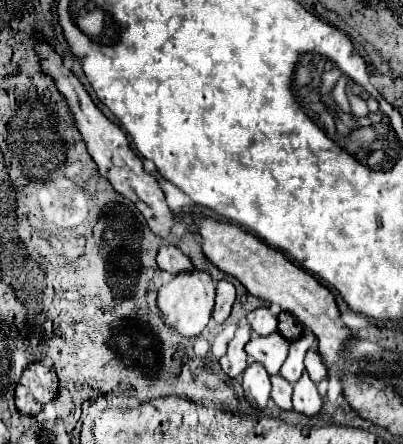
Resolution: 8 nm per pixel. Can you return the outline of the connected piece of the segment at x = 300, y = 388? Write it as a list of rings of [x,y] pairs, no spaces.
[[[308,371],[302,373],[300,381],[294,383],[294,395],[292,395],[292,401],[294,401],[294,409],[298,413],[304,413],[304,415],[316,415],[322,407],[322,399],[316,391],[316,383],[308,377]]]

